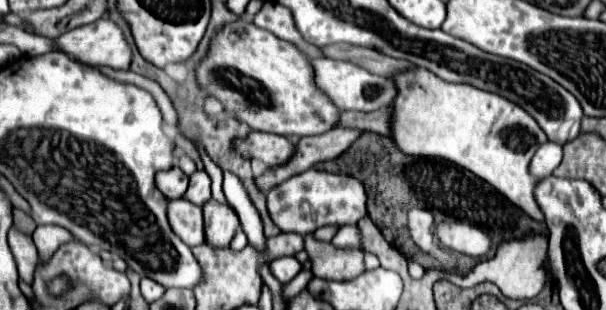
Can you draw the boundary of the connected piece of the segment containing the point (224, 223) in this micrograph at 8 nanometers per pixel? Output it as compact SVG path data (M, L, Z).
M210 199L204 203L204 229L208 235L208 245L212 247L228 247L240 221L236 219L236 211L226 205Z

